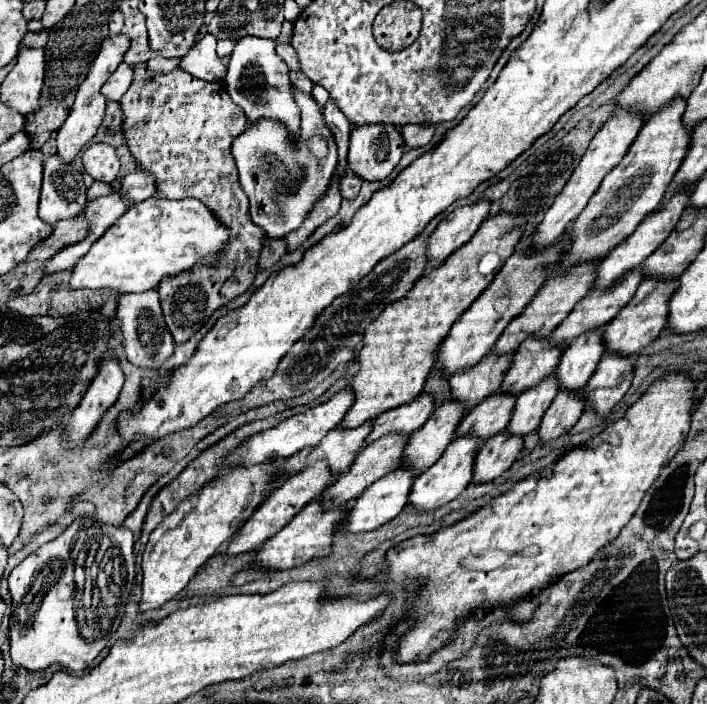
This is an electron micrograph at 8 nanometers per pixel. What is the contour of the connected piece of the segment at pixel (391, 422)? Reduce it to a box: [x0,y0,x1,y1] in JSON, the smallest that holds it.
[366,395,434,443]

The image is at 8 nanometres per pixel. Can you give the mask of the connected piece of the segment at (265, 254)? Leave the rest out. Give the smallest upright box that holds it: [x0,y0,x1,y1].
[258,239,286,271]

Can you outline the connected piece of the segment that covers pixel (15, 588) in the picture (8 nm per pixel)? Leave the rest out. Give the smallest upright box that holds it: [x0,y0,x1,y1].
[8,517,136,671]

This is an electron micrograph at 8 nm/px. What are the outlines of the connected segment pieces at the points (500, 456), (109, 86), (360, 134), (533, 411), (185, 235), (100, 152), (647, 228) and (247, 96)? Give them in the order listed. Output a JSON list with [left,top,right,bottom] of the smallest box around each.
[[474,431,524,483],[102,63,134,101],[348,125,404,181],[508,373,560,435],[70,197,228,293],[82,143,120,183],[594,189,688,289],[224,38,300,139]]

